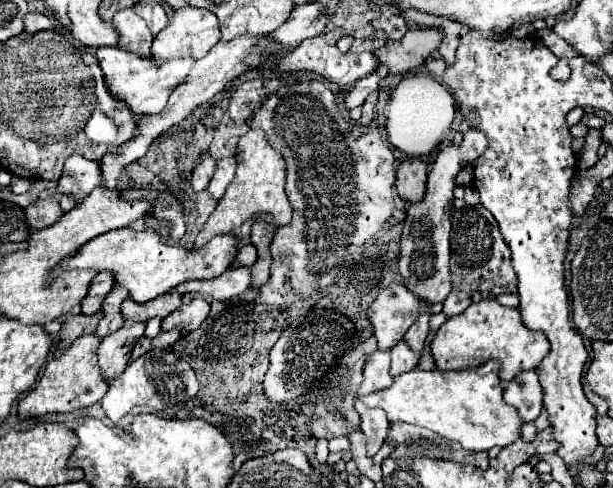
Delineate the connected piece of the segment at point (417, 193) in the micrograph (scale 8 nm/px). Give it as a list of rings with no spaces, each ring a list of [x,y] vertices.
[[[418,158],[400,162],[396,176],[396,192],[408,202],[422,200],[426,192],[426,162]]]

